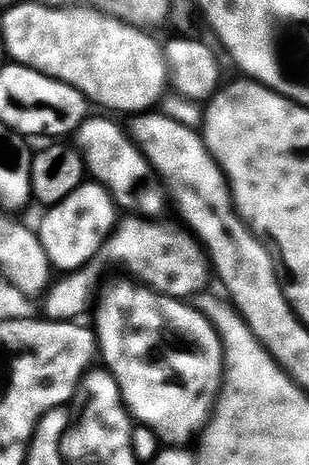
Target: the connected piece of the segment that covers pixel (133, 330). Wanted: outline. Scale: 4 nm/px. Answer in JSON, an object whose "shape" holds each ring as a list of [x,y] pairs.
{"shape":[[[125,280],[114,281],[108,287],[106,285],[96,301],[96,336],[101,360],[106,360],[103,361],[105,368],[116,379],[122,392],[122,402],[139,426],[150,428],[163,446],[189,446],[206,428],[206,423],[214,412],[214,402],[222,392],[222,341],[207,317],[198,312],[193,304],[155,293],[137,280]]]}

